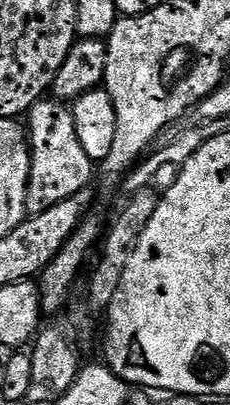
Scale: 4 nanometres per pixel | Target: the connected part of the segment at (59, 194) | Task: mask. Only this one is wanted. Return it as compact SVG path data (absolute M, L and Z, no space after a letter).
M43 98L30 108L29 119L30 188L26 194L26 210L30 215L39 215L44 209L52 209L52 205L60 205L60 201L68 201L68 197L87 190L96 163L84 153L80 137L76 137L74 112L65 102Z

